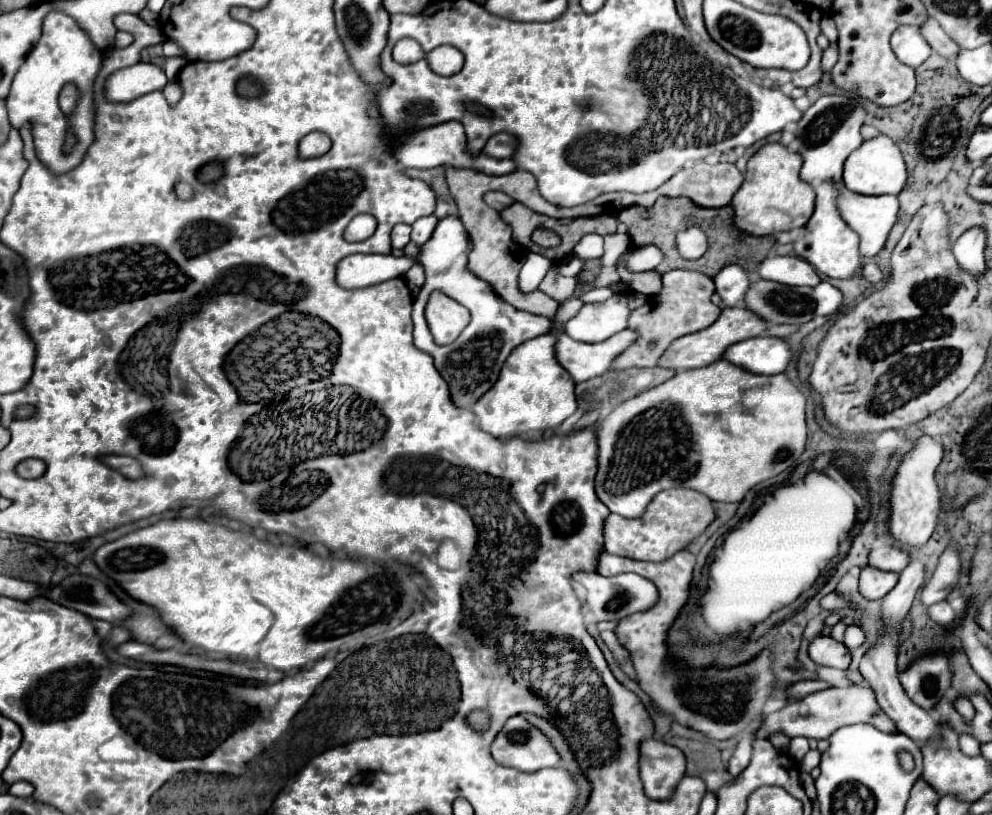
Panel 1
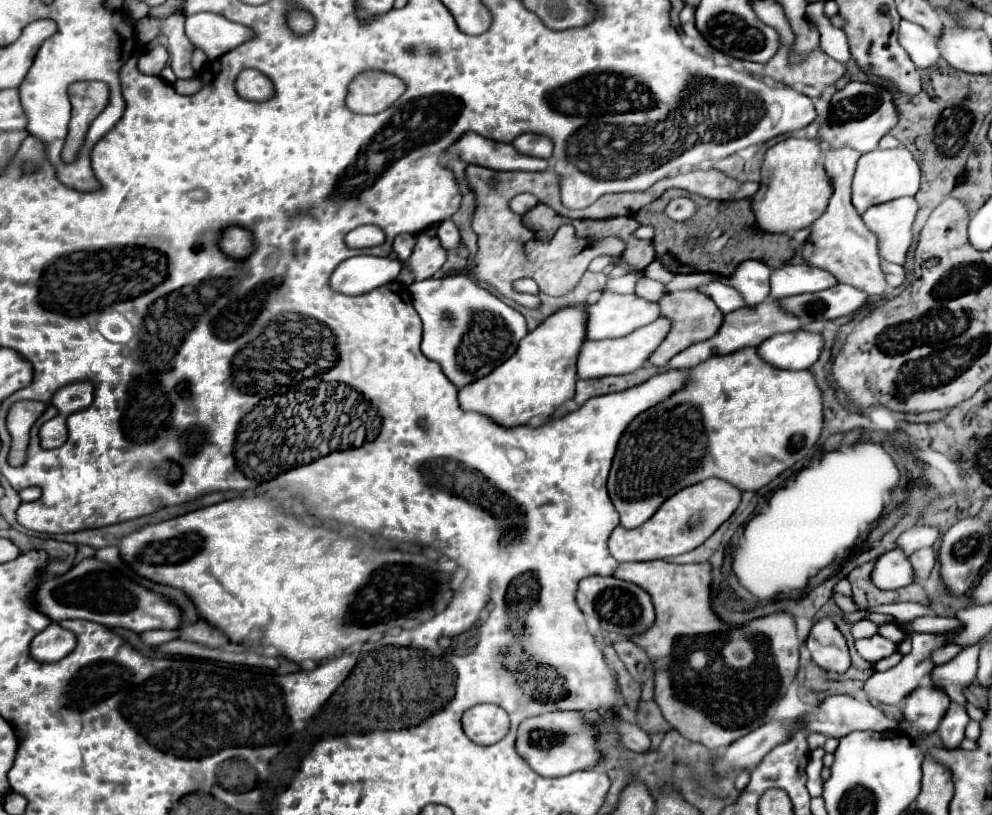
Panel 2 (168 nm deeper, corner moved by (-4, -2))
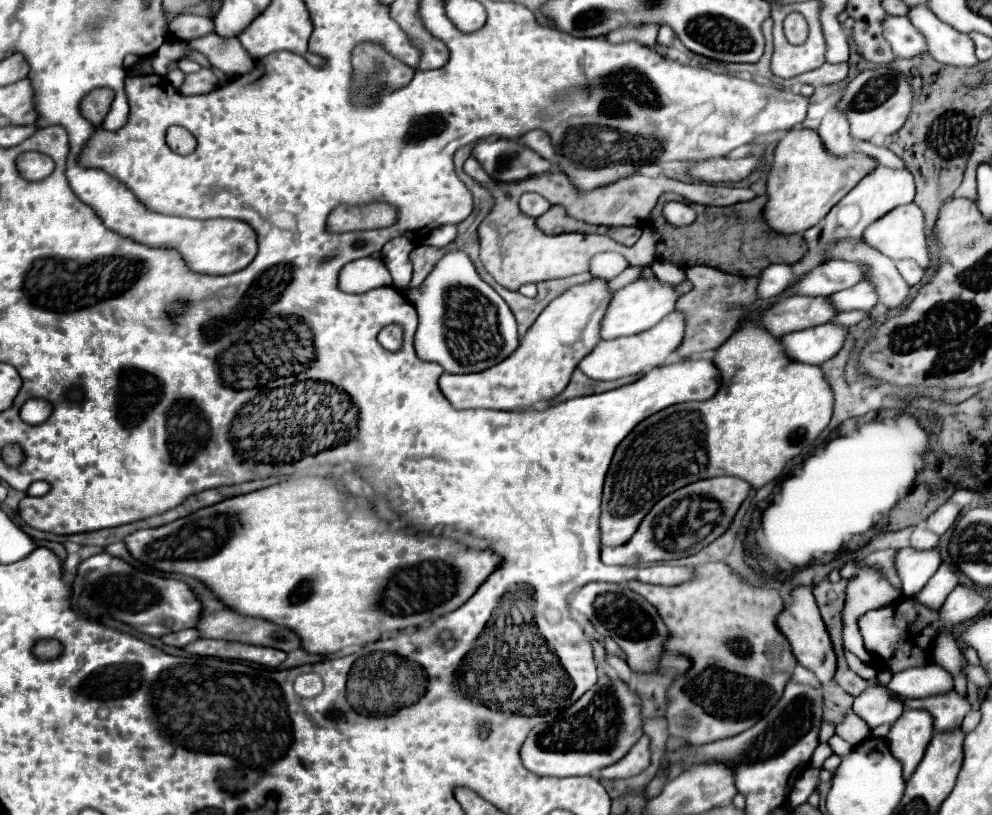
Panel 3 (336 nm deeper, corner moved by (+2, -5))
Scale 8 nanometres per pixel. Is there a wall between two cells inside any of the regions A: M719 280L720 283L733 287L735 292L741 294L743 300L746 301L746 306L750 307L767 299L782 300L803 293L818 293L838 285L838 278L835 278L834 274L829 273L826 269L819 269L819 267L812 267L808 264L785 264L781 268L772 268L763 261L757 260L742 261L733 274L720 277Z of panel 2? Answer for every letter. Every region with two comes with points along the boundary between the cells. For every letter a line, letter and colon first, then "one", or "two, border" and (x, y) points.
A: two, border (774, 268), (769, 277), (770, 288), (768, 298)

